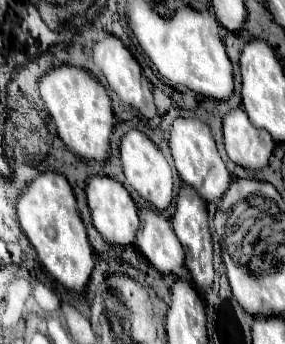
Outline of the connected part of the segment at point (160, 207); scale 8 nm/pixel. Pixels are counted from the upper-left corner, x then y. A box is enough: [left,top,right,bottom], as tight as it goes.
[121,129,173,211]

